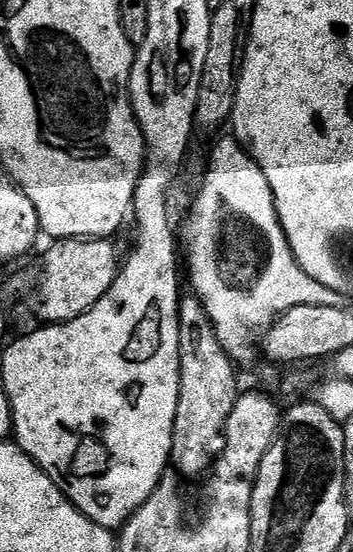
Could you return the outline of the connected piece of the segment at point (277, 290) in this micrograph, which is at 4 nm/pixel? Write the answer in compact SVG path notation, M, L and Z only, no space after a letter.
M229 140L222 141L215 147L210 170L202 181L202 190L190 209L190 226L186 229L186 241L184 237L184 257L185 260L186 257L190 260L193 296L204 303L216 335L231 361L241 363L253 359L257 333L258 336L263 334L292 307L332 305L335 304L336 293L335 290L325 289L315 281L290 281L293 277L301 278L303 272L294 261L290 245L286 242L282 225L278 221L272 187L268 187L264 171L260 171L260 167L244 152L237 140Z

